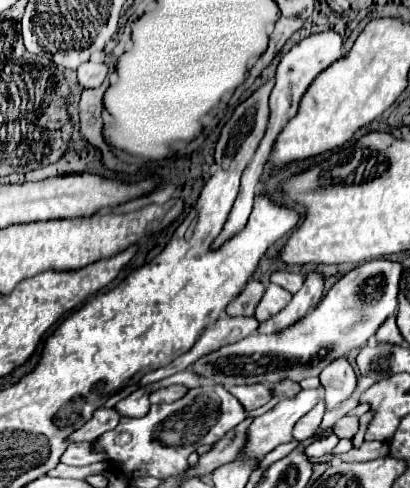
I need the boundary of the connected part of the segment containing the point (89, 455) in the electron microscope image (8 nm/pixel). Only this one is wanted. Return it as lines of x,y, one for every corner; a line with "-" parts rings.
79,442
79,444
69,444
69,448
63,452
61,462
69,466
87,466
93,462
103,462
105,456
93,452
89,442

